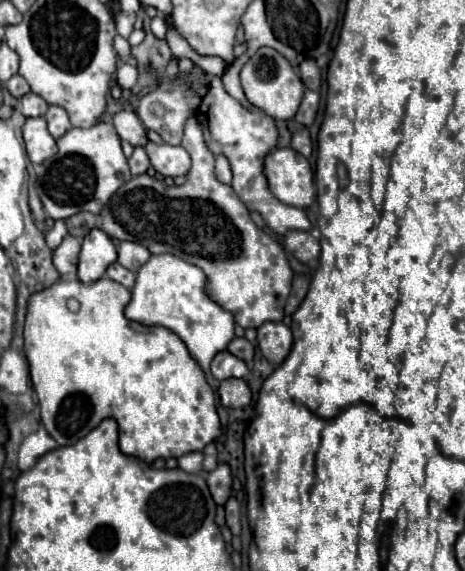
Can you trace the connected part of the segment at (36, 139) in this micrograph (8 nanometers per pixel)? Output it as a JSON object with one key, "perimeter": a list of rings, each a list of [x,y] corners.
{"perimeter":[[[27,118],[23,126],[23,140],[27,144],[27,154],[33,164],[41,164],[57,152],[55,138],[49,134],[45,118]]]}

